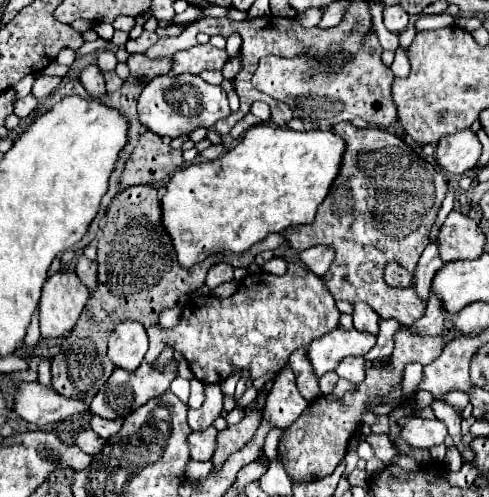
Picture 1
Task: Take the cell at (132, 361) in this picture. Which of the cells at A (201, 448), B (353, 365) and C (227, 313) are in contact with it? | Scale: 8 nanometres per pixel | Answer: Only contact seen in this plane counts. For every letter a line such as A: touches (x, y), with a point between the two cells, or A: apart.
A: apart
B: apart
C: touches (148, 343)

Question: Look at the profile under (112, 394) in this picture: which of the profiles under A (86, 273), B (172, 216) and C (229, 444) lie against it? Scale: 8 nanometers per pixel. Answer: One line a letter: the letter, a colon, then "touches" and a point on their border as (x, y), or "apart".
A: apart
B: apart
C: apart

